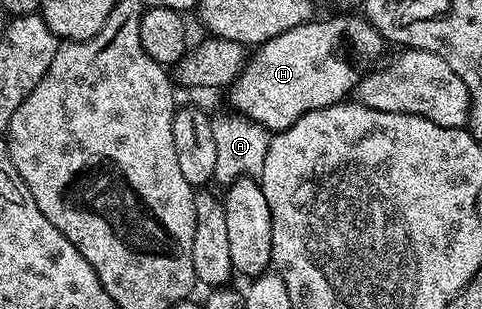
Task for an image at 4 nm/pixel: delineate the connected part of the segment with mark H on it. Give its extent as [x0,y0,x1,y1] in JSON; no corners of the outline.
[228,16,383,131]

